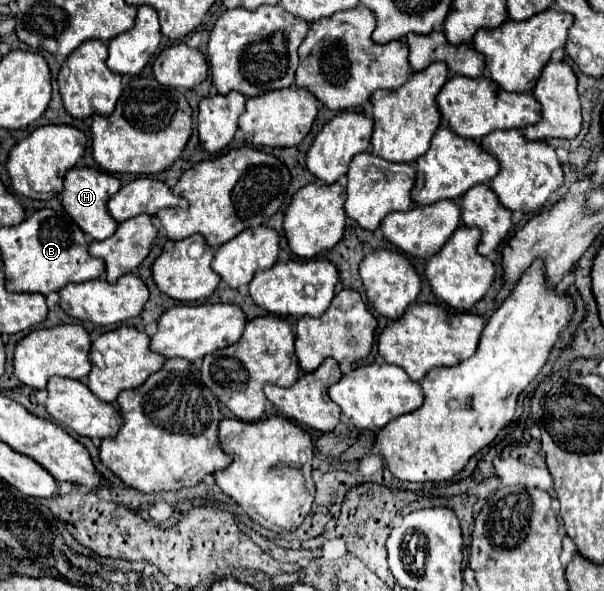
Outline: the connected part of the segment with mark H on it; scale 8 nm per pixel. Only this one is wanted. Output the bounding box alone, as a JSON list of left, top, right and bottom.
[61,168,121,240]

